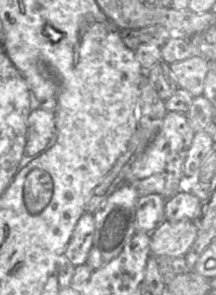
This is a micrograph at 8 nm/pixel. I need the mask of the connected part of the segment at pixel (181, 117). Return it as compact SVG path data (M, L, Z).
M168 111L154 138L130 166L125 182L136 188L139 197L148 194L158 194L165 200L174 197L187 186L183 166L194 134L185 114Z

